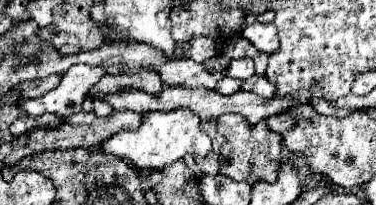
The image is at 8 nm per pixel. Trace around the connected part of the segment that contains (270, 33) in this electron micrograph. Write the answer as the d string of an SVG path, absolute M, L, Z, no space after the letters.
M252 23L244 27L242 37L246 37L256 49L264 53L276 53L278 51L278 33L274 23Z

